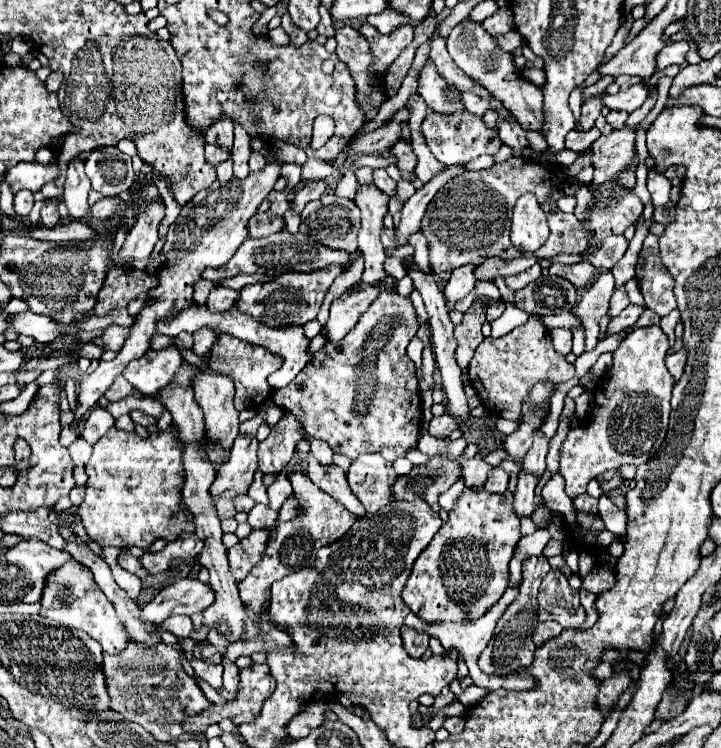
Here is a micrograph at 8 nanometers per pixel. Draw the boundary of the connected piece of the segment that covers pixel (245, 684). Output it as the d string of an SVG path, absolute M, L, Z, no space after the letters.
M252 664L246 670L240 670L240 692L232 702L224 706L212 704L206 712L192 716L186 720L186 730L204 732L208 724L216 724L224 718L230 718L234 724L244 724L258 716L266 696L270 696L276 688L276 680L270 674L266 664Z

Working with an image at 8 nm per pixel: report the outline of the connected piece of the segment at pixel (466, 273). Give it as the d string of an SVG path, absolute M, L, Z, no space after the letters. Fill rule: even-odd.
M474 260L474 264L466 264L466 266L460 266L458 270L452 272L450 280L446 282L444 286L444 296L448 300L448 304L458 304L462 302L476 286L476 280L472 276L472 268L476 264L480 264L482 260Z

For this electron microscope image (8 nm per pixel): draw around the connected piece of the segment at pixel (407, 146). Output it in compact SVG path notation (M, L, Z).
M398 140L398 142L392 146L392 154L396 156L396 160L398 160L396 166L398 166L400 170L412 172L412 170L416 168L418 158L416 158L416 154L414 154L410 142L406 142L406 140Z

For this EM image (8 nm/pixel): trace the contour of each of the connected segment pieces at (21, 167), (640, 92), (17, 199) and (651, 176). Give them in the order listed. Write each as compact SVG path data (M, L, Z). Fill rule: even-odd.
M18 162L18 164L14 164L14 168L10 168L10 172L4 174L4 182L10 186L12 194L16 194L22 188L40 188L38 182L50 182L56 176L58 176L56 164L42 166L38 162L34 162L34 164Z
M634 84L630 90L626 92L618 92L616 96L610 96L606 94L604 96L604 104L610 108L610 110L624 110L624 112L634 112L636 108L640 108L648 98L648 88L646 84Z
M22 190L14 196L14 210L18 216L28 216L34 206L34 196L30 190Z
M658 166L648 170L648 192L652 196L652 204L654 208L658 206L666 206L670 202L670 190L672 190L672 182L658 172Z

